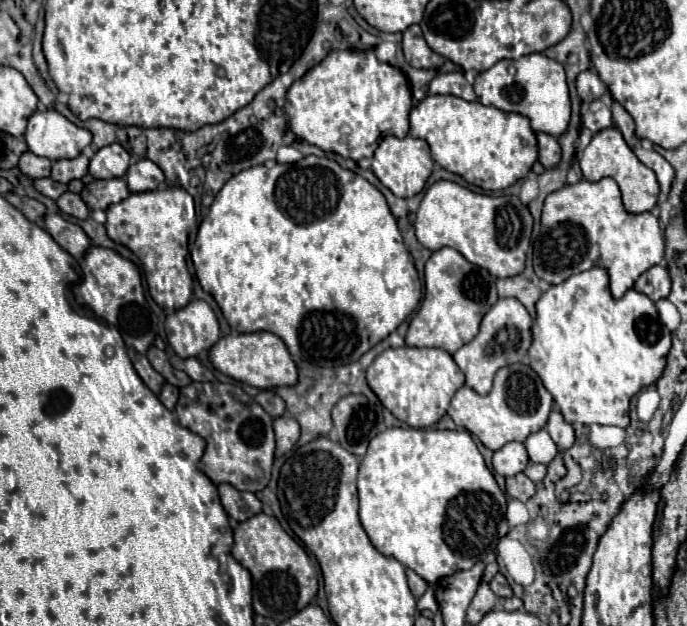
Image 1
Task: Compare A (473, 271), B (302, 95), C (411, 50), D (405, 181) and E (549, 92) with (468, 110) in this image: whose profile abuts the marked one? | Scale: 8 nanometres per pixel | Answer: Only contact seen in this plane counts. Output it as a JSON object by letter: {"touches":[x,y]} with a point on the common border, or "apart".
{"A":"apart","B":{"touches":[409,120]},"C":"apart","D":{"touches":[427,143]},"E":{"touches":[509,111]}}

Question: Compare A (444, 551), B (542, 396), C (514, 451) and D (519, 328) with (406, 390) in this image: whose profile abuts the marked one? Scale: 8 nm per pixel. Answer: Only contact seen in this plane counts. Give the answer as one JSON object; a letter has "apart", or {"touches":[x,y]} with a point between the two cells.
{"A":{"touches":[420,428]},"B":{"touches":[452,397]},"C":"apart","D":{"touches":[459,368]}}

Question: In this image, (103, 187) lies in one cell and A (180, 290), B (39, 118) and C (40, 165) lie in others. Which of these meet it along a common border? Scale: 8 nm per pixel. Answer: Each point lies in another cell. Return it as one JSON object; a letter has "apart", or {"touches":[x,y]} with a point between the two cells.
{"A":{"touches":[118,202]},"B":"apart","C":"apart"}

